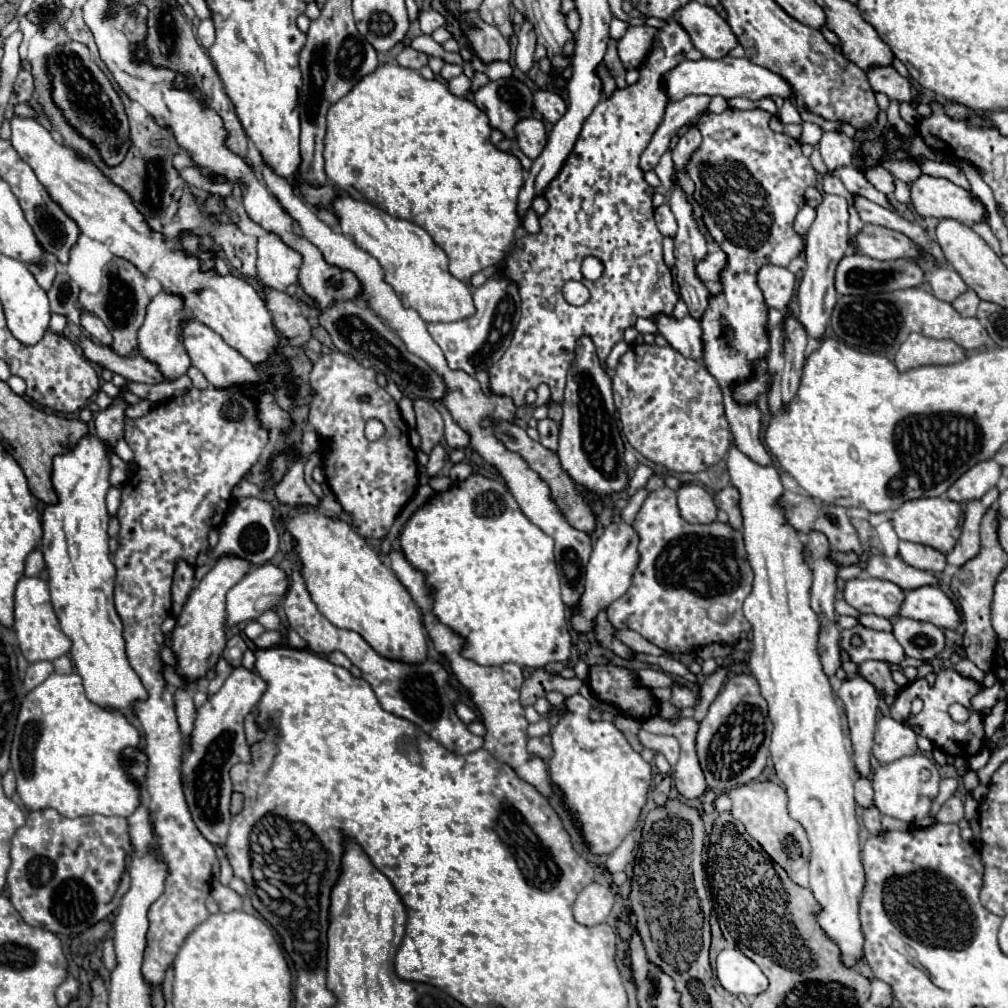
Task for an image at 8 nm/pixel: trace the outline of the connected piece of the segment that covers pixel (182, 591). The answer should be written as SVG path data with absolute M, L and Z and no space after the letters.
M178 560L174 580L172 580L172 612L174 612L174 616L180 614L192 586L194 586L194 568L186 560Z

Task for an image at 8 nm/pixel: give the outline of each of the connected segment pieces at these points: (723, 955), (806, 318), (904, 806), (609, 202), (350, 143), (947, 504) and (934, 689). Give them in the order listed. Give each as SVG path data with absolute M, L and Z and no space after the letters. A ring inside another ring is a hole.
M726 948L718 954L716 974L724 990L730 994L756 996L768 988L768 980L762 970L738 948Z
M824 194L822 202L816 208L816 220L812 222L806 238L804 238L804 254L806 254L806 270L798 286L798 320L804 324L808 336L812 338L822 338L828 322L832 308L836 304L836 290L834 290L834 270L840 258L844 256L848 248L848 202L842 196L832 196Z
M912 754L904 756L900 760L894 760L890 764L884 764L874 770L872 774L872 786L874 786L874 806L884 814L892 816L904 822L918 822L928 816L932 800L938 794L938 784L940 784L940 774L936 764L922 756L922 754Z
M676 20L664 24L662 30L656 32L652 50L648 52L644 64L638 68L640 78L636 84L626 86L622 90L612 92L612 96L602 98L594 112L586 118L582 132L574 144L572 154L568 156L560 174L550 182L544 198L548 200L548 212L540 218L538 234L524 234L514 242L512 252L506 258L506 276L512 278L522 296L522 318L514 332L512 344L504 352L504 356L490 366L490 386L494 394L510 396L516 406L524 406L524 394L530 388L538 388L538 384L548 384L554 402L562 402L566 372L574 360L576 340L582 334L592 336L598 356L604 364L610 348L622 340L624 330L634 326L636 318L652 318L658 312L672 314L678 296L674 292L674 280L670 268L662 258L662 234L654 222L654 206L652 196L654 188L646 184L644 172L638 166L638 158L652 140L656 128L664 118L664 108L668 104L668 96L664 92L664 84L660 84L660 76L670 72L680 64L680 60L698 60L702 54L694 48L688 32ZM584 256L596 256L604 264L604 274L596 282L584 280L580 274L580 262ZM568 280L578 280L588 286L590 300L584 306L570 306L562 298L562 286Z
M382 64L376 68L376 72L364 76L344 98L340 98L336 104L332 104L328 108L326 114L326 136L324 136L324 160L326 160L326 176L328 180L340 188L340 192L344 196L352 196L354 200L364 200L370 202L372 206L388 212L390 216L396 218L404 218L410 220L414 224L418 224L420 228L424 228L432 240L446 252L448 260L450 260L450 274L456 276L458 280L470 280L476 272L496 266L498 262L504 260L504 256L508 254L512 240L514 240L514 232L520 226L520 218L516 214L516 202L518 202L518 192L522 188L522 166L520 162L506 154L496 150L490 144L490 126L488 126L488 118L482 110L476 108L474 102L452 96L448 92L446 82L440 80L424 80L420 76L420 72L398 66L398 64Z
M920 498L920 500L908 500L898 510L894 510L892 526L900 540L932 546L946 554L954 548L956 536L960 534L960 518L962 518L962 504L942 498Z
M942 670L942 672L938 672L934 686L930 686L930 684L922 678L922 680L910 682L906 688L902 688L902 690L898 692L896 702L894 702L894 706L890 708L890 712L892 712L892 716L894 716L896 720L908 718L908 722L910 722L912 726L920 726L920 730L922 730L920 734L926 736L926 738L928 738L934 746L938 746L944 754L954 756L954 758L956 758L956 756L960 756L960 758L972 758L974 754L978 754L978 752L984 748L984 740L986 740L986 734L984 734L984 716L982 716L980 712L972 712L970 718L968 718L968 722L958 724L958 722L952 722L952 720L950 720L948 706L954 704L954 702L960 702L960 704L964 704L966 708L970 708L972 696L976 696L980 690L982 690L982 686L980 686L976 680L964 676L964 674L956 672L956 670ZM914 698L920 698L920 700L924 702L922 712L916 714L916 716L910 714L910 704L912 704Z

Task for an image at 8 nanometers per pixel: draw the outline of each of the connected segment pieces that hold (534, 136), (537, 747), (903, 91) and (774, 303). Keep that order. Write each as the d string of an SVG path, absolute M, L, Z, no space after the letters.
M526 118L526 120L520 120L516 124L516 142L520 146L520 150L530 158L530 160L536 160L540 156L540 152L544 150L544 144L548 142L546 138L546 130L544 130L544 124L536 118Z
M542 736L542 738L530 738L528 740L528 752L534 756L540 756L542 760L548 760L552 756L552 746L550 746L550 736Z
M892 66L870 68L868 70L868 82L874 88L874 92L882 92L894 102L912 104L918 100L918 90L912 86L910 78L900 76Z
M766 264L758 270L756 280L758 280L758 288L764 294L766 306L776 310L786 310L796 286L794 274L788 272L786 268Z

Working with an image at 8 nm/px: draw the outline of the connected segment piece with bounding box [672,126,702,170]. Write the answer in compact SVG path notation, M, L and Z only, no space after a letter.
M690 126L690 128L684 132L684 136L680 136L676 148L672 150L674 166L676 166L678 170L684 170L684 164L688 162L690 154L700 146L700 142L702 142L702 134L700 134L700 130L698 130L696 126Z

